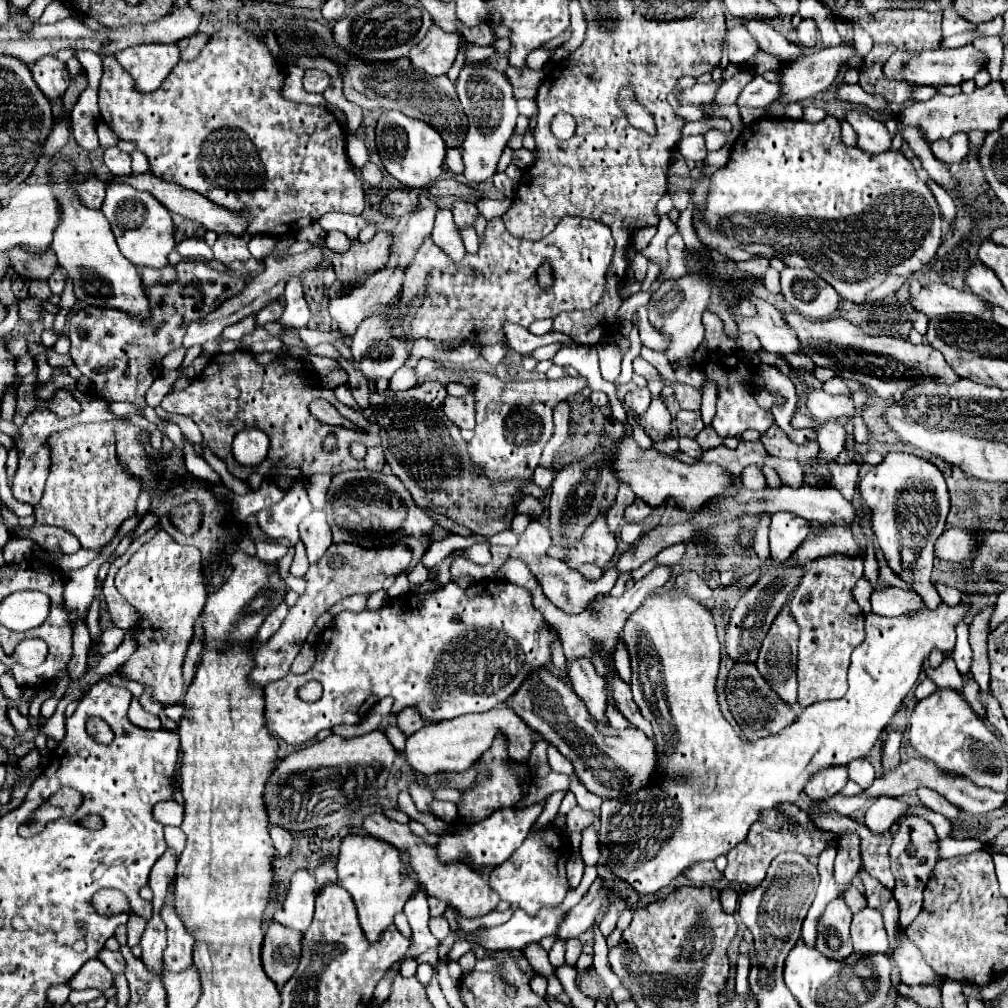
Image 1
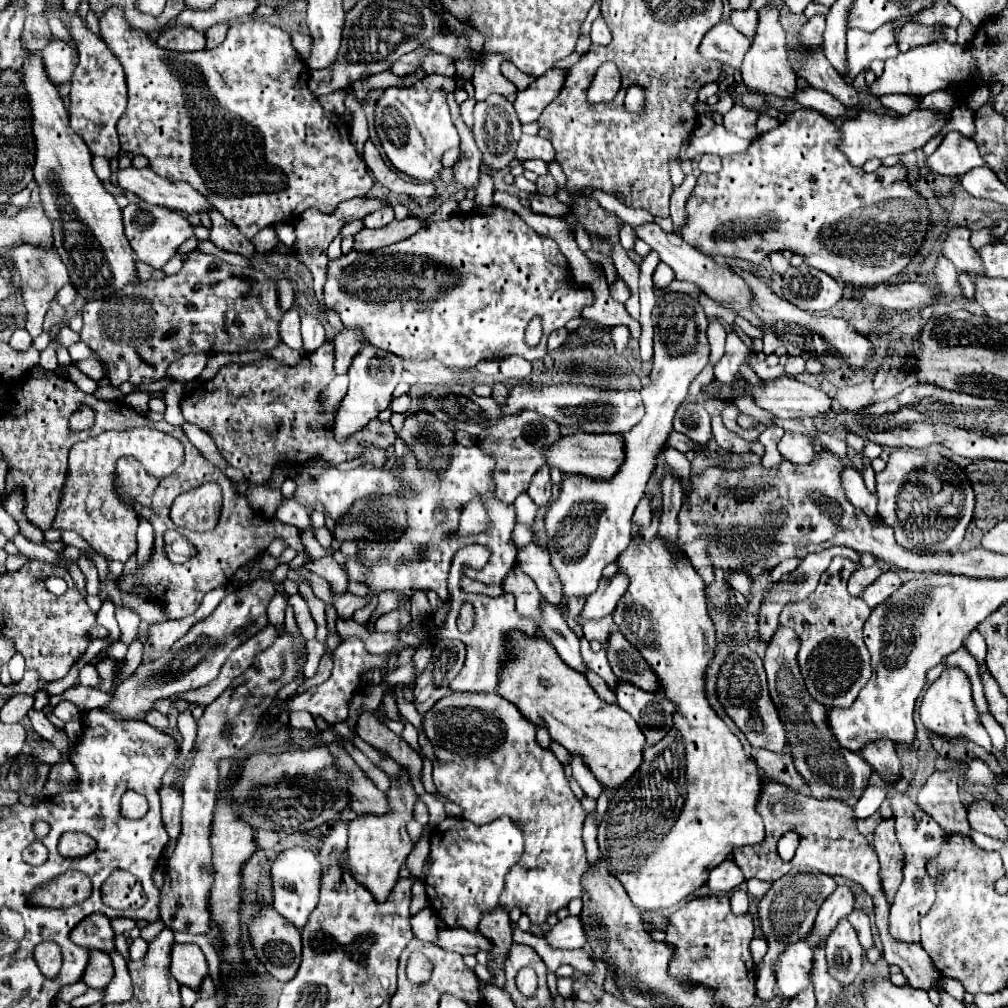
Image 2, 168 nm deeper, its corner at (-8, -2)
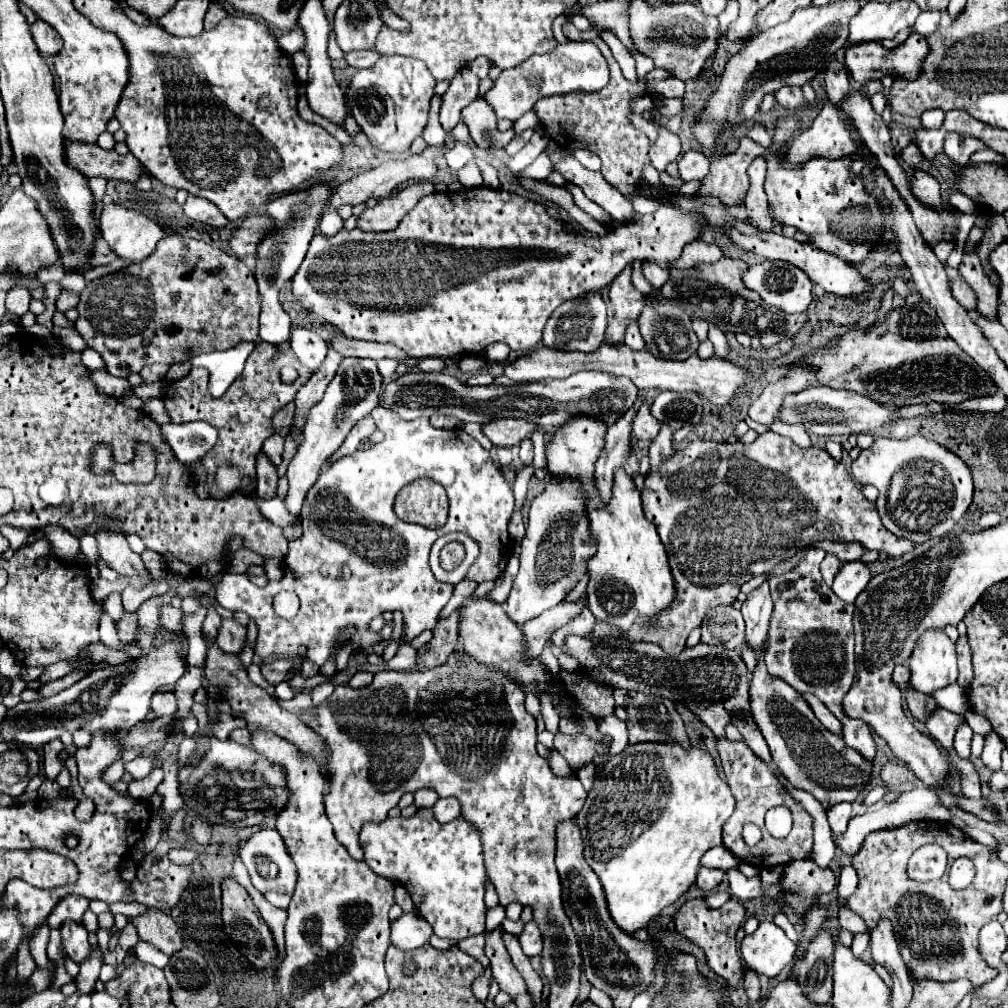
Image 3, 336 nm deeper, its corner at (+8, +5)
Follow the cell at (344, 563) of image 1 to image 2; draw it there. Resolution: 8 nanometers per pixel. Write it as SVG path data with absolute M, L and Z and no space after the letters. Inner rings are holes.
M282 634L276 642L256 656L254 664L232 680L232 684L204 710L204 716L198 720L196 736L196 756L188 774L182 782L182 832L178 836L176 848L166 862L164 886L160 888L160 920L166 928L184 930L192 934L206 934L210 924L208 898L214 882L212 868L212 848L210 848L210 824L216 804L216 794L220 786L220 760L232 758L256 732L258 718L264 710L272 706L278 690L296 678L298 662L294 656L294 644L290 634Z

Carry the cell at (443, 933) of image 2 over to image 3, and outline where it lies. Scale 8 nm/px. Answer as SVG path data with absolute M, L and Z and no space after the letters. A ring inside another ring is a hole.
M412 911L412 913L404 913L400 919L392 921L390 937L392 937L392 945L396 945L398 949L412 951L430 941L432 927L428 925L428 921L424 921L424 917L416 915Z

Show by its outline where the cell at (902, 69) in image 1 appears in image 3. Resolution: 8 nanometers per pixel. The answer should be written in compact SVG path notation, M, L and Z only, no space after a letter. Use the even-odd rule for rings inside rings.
M914 33L896 49L886 49L882 43L876 43L876 41L850 45L846 49L846 67L850 69L850 75L858 85L866 85L872 79L882 79L882 77L914 81L916 77L920 77L920 71L922 71L922 65L924 65L924 59L928 57L928 53L930 53L930 45L928 45L926 37Z

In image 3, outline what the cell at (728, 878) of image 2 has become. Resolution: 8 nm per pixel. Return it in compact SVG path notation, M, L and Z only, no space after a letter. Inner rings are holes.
M700 867L700 873L698 873L698 879L696 879L696 885L704 891L714 891L720 881L724 879L726 871L722 869L708 869L708 867Z

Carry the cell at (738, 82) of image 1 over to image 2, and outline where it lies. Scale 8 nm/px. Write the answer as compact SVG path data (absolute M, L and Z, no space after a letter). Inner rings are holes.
M776 2L766 4L758 10L758 26L756 34L752 38L752 44L744 56L744 62L740 66L742 72L742 84L748 90L764 92L764 94L776 94L782 100L792 100L796 96L796 74L790 68L788 62L788 48L786 48L786 34L780 24L780 8Z

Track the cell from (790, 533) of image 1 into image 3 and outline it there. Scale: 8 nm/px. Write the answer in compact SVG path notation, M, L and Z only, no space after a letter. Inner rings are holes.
M762 583L758 589L746 595L742 603L742 615L746 621L746 641L758 653L768 635L768 619L772 615L772 599L768 583Z

